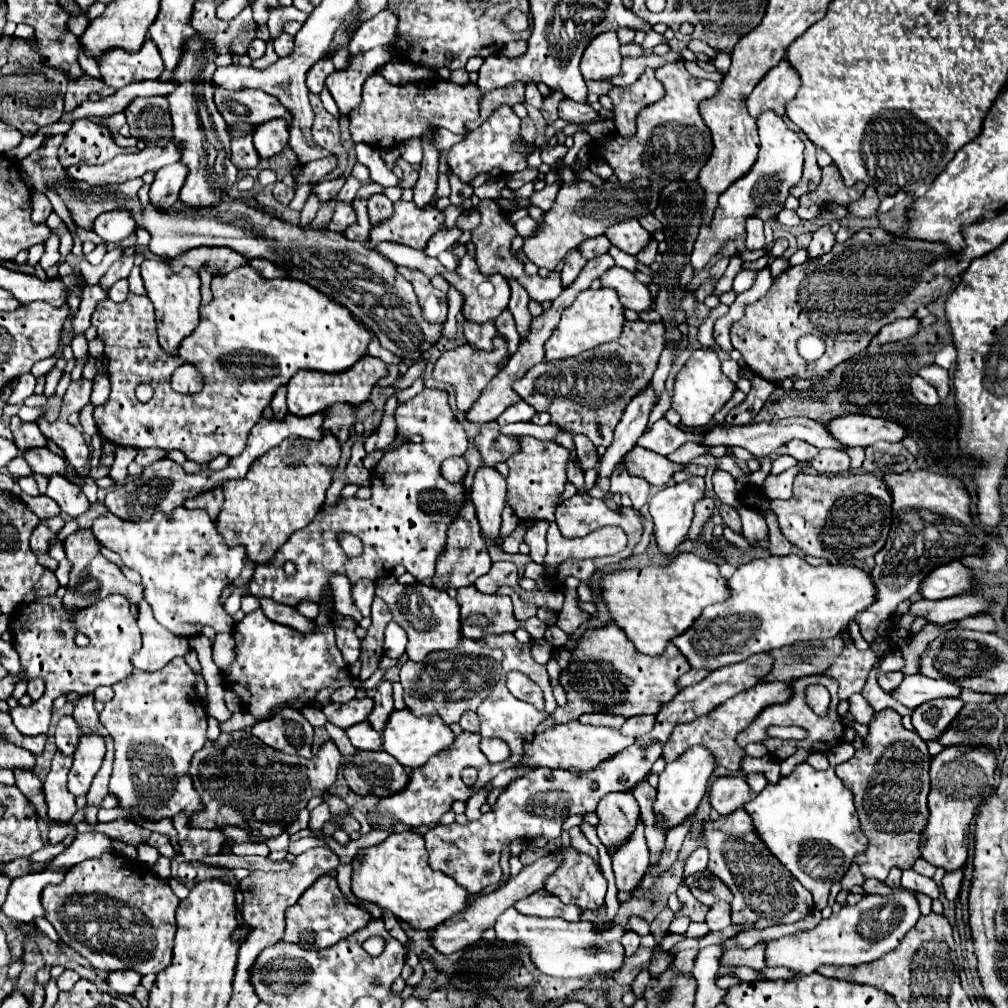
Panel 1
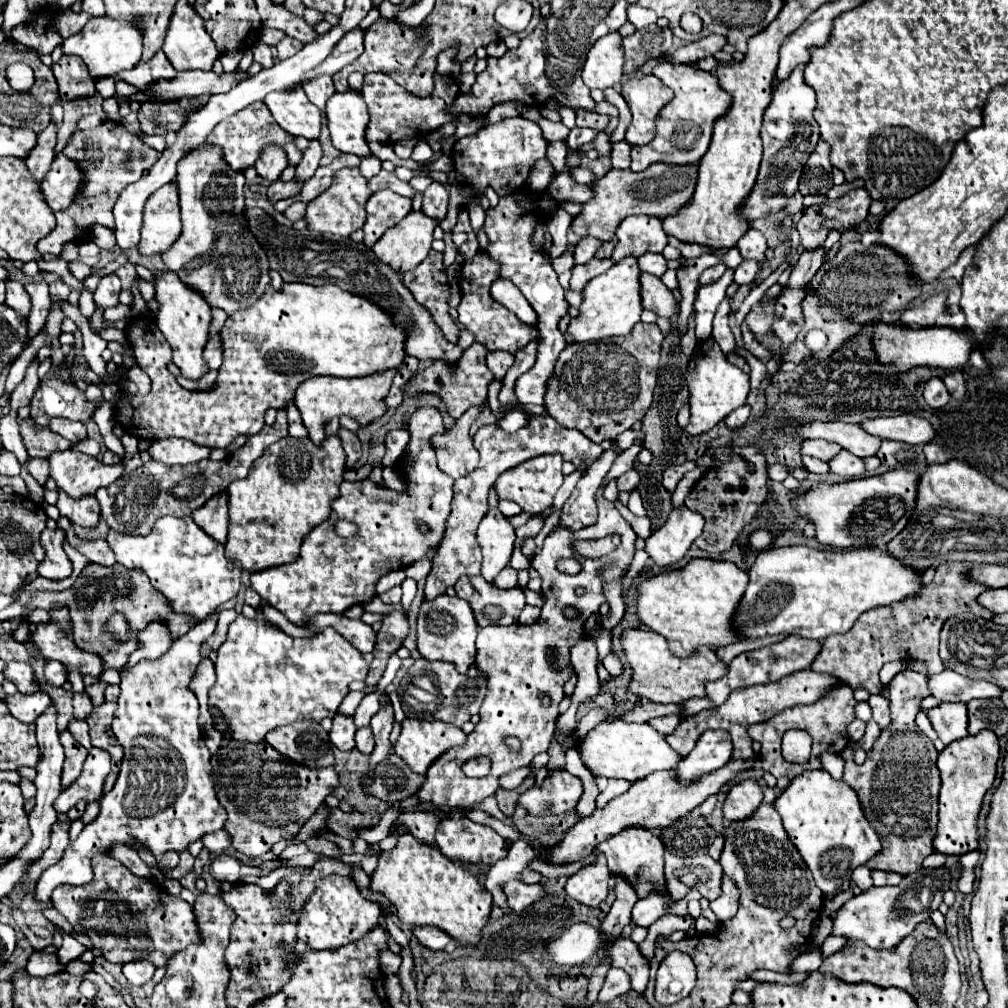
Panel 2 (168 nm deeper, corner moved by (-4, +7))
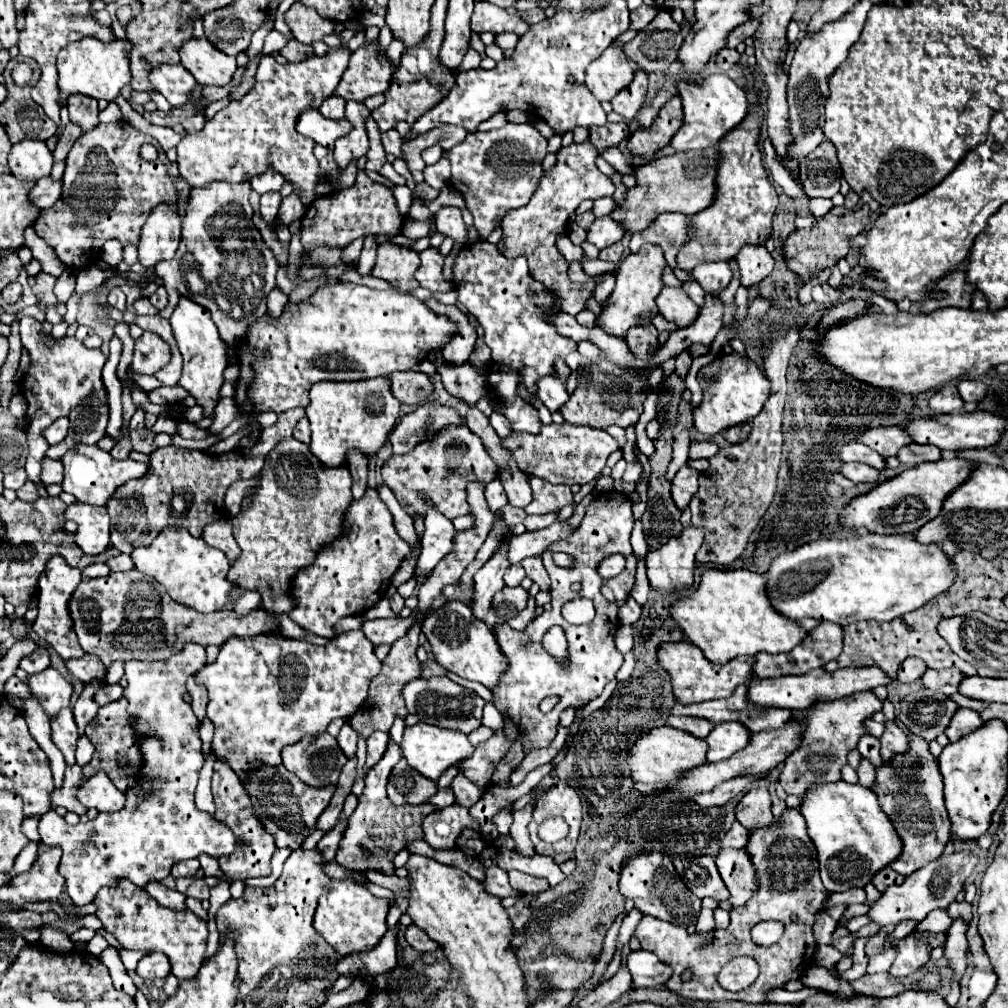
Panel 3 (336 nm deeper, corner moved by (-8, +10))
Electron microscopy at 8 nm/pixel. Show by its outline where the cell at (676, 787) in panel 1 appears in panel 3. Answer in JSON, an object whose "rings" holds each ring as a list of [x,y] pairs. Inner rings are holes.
{"rings":[[[726,721],[714,725],[712,733],[704,739],[708,743],[706,761],[722,761],[746,747],[750,731],[738,721]]]}

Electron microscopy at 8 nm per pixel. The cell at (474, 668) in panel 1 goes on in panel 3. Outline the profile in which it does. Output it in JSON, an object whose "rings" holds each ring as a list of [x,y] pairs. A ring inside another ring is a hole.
{"rings":[[[420,677],[416,681],[408,681],[408,685],[404,685],[402,697],[406,701],[406,709],[410,715],[416,715],[424,723],[446,727],[446,729],[458,729],[462,733],[470,733],[476,727],[480,727],[482,707],[486,703],[472,689],[466,689],[462,685],[454,685],[446,677],[430,677],[430,679]]]}

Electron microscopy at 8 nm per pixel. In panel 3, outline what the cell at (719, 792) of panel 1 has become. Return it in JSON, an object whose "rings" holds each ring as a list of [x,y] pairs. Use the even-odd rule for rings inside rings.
{"rings":[[[750,789],[736,805],[736,819],[746,829],[768,827],[772,825],[772,819],[774,819],[770,807],[772,807],[772,801],[768,795],[768,789]]]}

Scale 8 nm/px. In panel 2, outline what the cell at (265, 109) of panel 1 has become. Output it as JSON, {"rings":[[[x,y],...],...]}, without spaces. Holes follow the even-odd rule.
{"rings":[[[280,90],[266,96],[266,104],[272,110],[274,120],[290,134],[304,136],[308,140],[320,138],[322,116],[316,106],[304,96],[304,90]]]}

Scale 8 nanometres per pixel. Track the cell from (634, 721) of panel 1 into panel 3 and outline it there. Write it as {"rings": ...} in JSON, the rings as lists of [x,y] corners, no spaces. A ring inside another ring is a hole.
{"rings":[[[670,715],[668,721],[666,721],[670,727],[676,727],[676,729],[682,729],[698,739],[704,739],[708,737],[708,733],[712,731],[714,723],[708,721],[708,719],[700,719],[700,717],[674,717]]]}

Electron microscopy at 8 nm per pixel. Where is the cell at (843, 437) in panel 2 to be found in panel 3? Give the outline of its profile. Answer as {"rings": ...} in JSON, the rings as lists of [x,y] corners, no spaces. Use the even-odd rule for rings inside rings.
{"rings":[[[874,427],[874,429],[868,429],[868,433],[862,433],[860,437],[856,437],[856,441],[868,445],[882,457],[896,455],[900,447],[912,443],[912,439],[900,427]]]}

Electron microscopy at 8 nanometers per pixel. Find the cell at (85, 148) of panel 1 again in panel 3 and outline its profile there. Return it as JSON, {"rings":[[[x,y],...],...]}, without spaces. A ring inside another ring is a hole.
{"rings":[[[116,121],[116,123],[100,123],[92,133],[84,133],[72,147],[72,151],[66,157],[66,171],[64,171],[64,185],[62,185],[62,203],[70,211],[60,211],[60,201],[44,211],[38,217],[38,223],[34,225],[34,231],[50,245],[54,247],[56,255],[68,265],[68,267],[84,267],[96,261],[96,255],[100,259],[100,249],[106,239],[118,239],[122,245],[138,243],[140,229],[144,221],[148,219],[150,211],[158,203],[176,203],[176,187],[172,185],[172,177],[178,175],[176,163],[166,159],[164,149],[158,145],[158,141],[150,135],[140,133],[134,129],[128,121]],[[142,143],[152,143],[158,149],[158,161],[146,163],[140,159],[138,151]]]}

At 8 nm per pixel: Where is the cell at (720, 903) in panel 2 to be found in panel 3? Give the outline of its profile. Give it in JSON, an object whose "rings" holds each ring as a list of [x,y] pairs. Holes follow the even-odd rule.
{"rings":[[[724,849],[716,857],[716,865],[730,891],[728,901],[732,903],[732,907],[744,905],[758,885],[748,853],[744,849]]]}

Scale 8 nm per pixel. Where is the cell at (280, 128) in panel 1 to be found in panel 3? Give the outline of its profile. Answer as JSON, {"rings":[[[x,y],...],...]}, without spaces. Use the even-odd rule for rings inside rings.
{"rings":[[[268,169],[262,175],[256,175],[256,177],[250,179],[252,189],[258,191],[260,195],[264,195],[268,191],[280,191],[282,183],[284,183],[284,177],[280,177],[280,173],[274,173],[272,169]]]}

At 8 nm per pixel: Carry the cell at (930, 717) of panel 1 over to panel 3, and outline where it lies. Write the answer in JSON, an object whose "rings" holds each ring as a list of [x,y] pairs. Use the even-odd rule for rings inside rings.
{"rings":[[[958,709],[956,717],[952,717],[952,721],[950,721],[950,725],[948,725],[948,729],[944,733],[946,733],[946,737],[950,741],[958,741],[964,735],[968,735],[968,733],[980,729],[980,727],[982,727],[982,719],[980,719],[980,715],[976,711]]]}

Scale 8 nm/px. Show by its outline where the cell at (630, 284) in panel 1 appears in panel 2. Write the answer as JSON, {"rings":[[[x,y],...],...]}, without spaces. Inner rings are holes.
{"rings":[[[642,272],[642,304],[646,310],[652,310],[656,316],[672,318],[678,312],[678,300],[674,298],[672,290],[668,290],[658,276]]]}

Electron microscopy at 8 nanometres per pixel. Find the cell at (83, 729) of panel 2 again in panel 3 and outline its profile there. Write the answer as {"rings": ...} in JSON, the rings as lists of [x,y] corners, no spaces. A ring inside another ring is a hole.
{"rings":[[[86,735],[78,737],[78,749],[76,749],[76,763],[78,763],[80,767],[88,765],[88,761],[92,759],[92,753],[94,753],[94,745],[92,745],[92,741],[88,741],[88,737],[86,737]]]}

